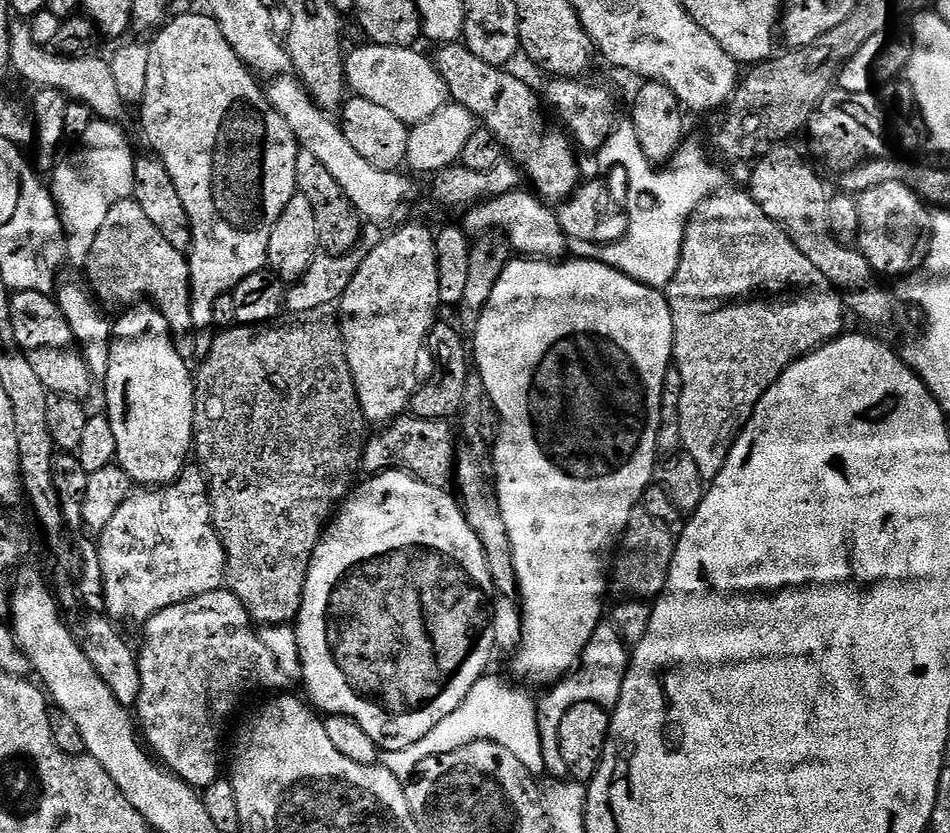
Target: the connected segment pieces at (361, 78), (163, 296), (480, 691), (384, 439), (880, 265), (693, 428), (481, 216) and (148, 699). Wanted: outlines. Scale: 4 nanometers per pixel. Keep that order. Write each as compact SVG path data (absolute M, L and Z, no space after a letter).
M371 42L365 45L365 48L349 51L344 62L344 79L355 95L390 110L390 114L396 115L406 126L429 120L449 103L448 87L442 82L435 63L416 52L415 47L395 48Z
M135 198L120 201L110 210L90 249L84 274L88 276L89 289L105 311L120 312L137 307L147 298L167 321L180 356L184 360L191 361L192 356L197 355L198 344L193 336L195 328L190 309L190 268L187 255L173 248L165 240L150 218L146 218L142 206L138 206Z
M485 675L483 681L476 684L474 690L466 694L466 698L462 698L462 706L446 714L446 718L442 718L442 722L438 722L438 726L434 726L434 730L430 730L426 738L418 738L414 746L384 752L382 767L390 770L394 778L408 782L415 776L416 767L426 762L426 758L438 758L438 754L454 754L454 750L462 750L462 746L470 746L479 740L489 740L502 746L502 750L510 750L510 754L514 754L514 758L518 758L518 762L526 766L533 778L540 778L544 771L549 771L550 765L546 758L542 758L538 700L526 692L528 690L525 687L517 686L511 679L503 680L500 676L492 675Z
M405 414L391 424L381 427L377 436L369 435L364 446L363 471L368 474L381 472L409 472L435 488L447 489L453 483L454 461L457 457L458 436L447 420L423 420Z
M886 182L886 186L866 190L856 204L860 227L858 251L870 262L873 273L907 278L919 272L932 245L934 212L925 200L910 186L902 186L902 182Z
M721 190L715 196L707 196L700 205L696 213L691 216L686 226L686 234L682 242L680 251L680 265L666 289L670 314L674 318L674 346L672 347L672 358L674 361L674 372L680 375L680 392L678 399L680 402L680 443L683 451L687 452L694 462L698 462L698 470L706 482L711 482L722 474L722 466L732 449L732 443L736 441L740 431L748 424L748 419L752 417L752 412L758 406L762 394L778 382L778 378L796 360L801 360L804 356L809 356L816 348L823 347L824 344L831 343L837 336L845 331L844 316L846 309L840 293L832 287L832 283L818 269L807 260L806 254L790 242L790 238L784 231L764 211L754 202L747 191L728 192Z
M524 191L495 196L492 200L485 200L484 203L467 209L465 229L472 234L486 234L493 230L503 232L510 241L511 249L526 258L561 259L566 254L564 252L568 239L559 224L557 213L539 196Z
M221 590L218 592L211 592L210 594L202 594L190 602L182 602L178 606L170 606L166 610L162 610L158 614L154 614L149 618L149 620L143 625L143 628L144 645L139 645L138 648L142 690L140 691L140 697L138 698L138 702L134 709L135 715L138 717L139 727L142 729L143 739L146 741L147 747L158 757L159 763L163 764L168 771L173 772L178 779L185 780L191 788L197 790L209 788L213 782L221 779L220 747L224 744L224 731L228 728L228 719L235 714L236 707L238 707L247 696L252 696L255 692L272 692L268 694L279 693L281 690L287 689L284 687L287 685L289 686L290 680L286 674L282 672L281 667L278 666L278 662L274 660L270 650L263 645L260 633L254 627L254 621L242 606L242 602L230 590Z

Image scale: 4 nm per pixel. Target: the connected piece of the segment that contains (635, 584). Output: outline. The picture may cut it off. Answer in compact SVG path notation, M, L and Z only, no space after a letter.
M642 506L630 514L630 522L618 541L610 564L610 588L628 602L652 602L663 592L670 562L674 558L677 537L662 522L658 522Z

